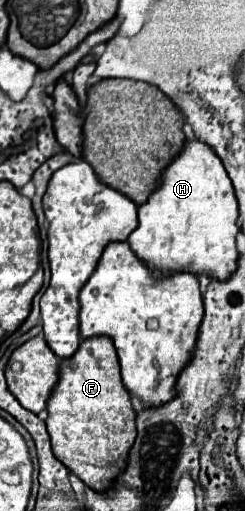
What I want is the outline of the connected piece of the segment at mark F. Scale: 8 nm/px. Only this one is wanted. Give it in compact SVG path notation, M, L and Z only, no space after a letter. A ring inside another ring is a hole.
M99 337L99 339L81 341L79 351L69 361L63 361L61 373L59 373L59 383L55 385L55 389L53 389L53 393L47 401L47 411L49 411L47 431L51 435L53 455L71 473L75 473L89 489L93 489L97 493L103 493L115 483L115 479L119 477L119 473L127 465L129 449L131 449L131 445L137 437L135 411L133 411L133 405L131 405L131 397L125 391L125 385L121 381L119 359L117 359L117 353L115 353L115 347L113 347L111 339ZM69 361L77 363L77 367L75 369L67 367Z

